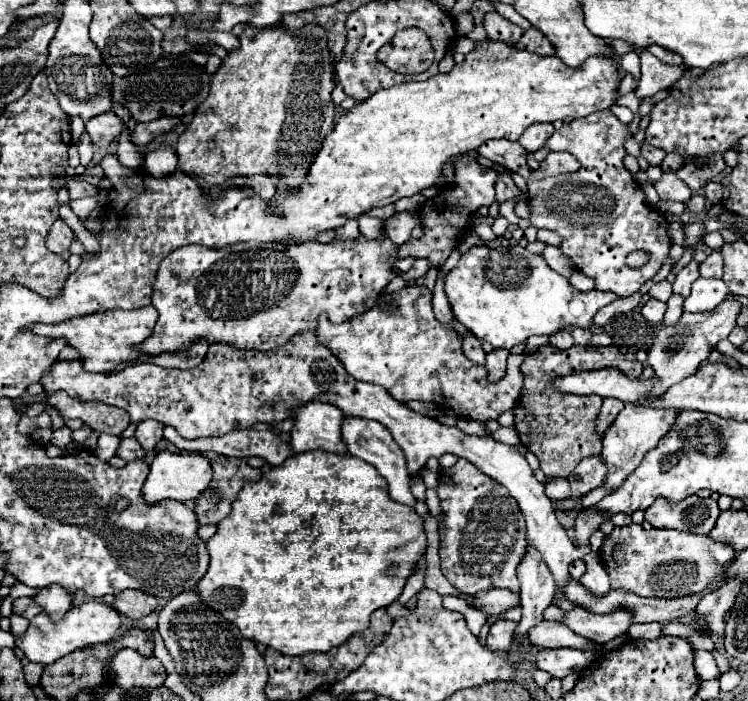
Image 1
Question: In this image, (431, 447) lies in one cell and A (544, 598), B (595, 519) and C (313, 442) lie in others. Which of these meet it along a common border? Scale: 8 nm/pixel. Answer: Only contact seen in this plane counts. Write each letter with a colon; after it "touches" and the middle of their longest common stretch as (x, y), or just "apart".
A: touches (545, 564)
B: touches (579, 545)
C: touches (319, 402)

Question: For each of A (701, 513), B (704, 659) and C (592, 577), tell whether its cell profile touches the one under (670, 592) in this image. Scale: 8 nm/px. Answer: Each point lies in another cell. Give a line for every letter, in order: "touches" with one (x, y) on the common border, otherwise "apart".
A: touches (681, 530)
B: apart
C: touches (605, 570)

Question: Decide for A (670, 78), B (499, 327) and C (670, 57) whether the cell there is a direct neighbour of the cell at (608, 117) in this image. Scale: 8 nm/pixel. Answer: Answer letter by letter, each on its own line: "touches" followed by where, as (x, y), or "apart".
A: apart
B: touches (606, 291)
C: apart

